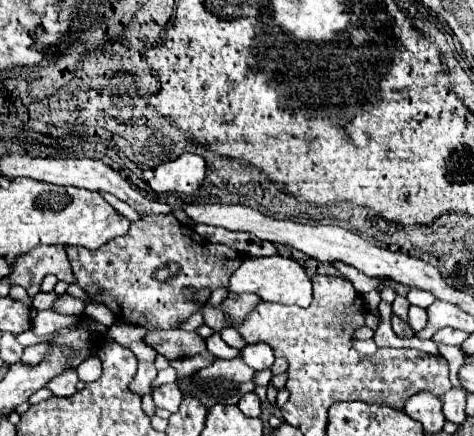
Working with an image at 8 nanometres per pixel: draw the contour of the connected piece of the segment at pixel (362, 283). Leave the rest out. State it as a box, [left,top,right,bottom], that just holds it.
[334,265,408,297]

